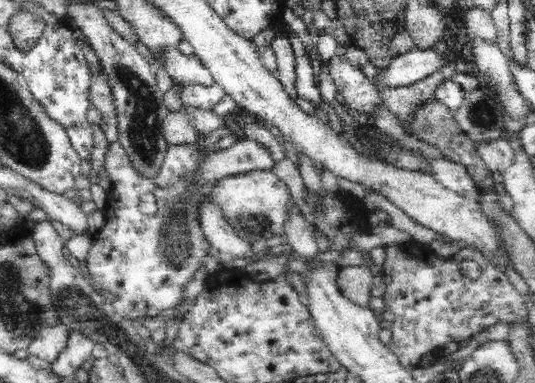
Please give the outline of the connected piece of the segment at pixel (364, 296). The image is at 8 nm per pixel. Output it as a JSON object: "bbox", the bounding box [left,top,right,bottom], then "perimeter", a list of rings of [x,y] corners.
{"bbox":[336,267,374,307],"perimeter":[[[344,267],[340,271],[340,277],[336,280],[340,293],[352,303],[362,307],[368,307],[371,297],[371,283],[374,278],[367,267]]]}

